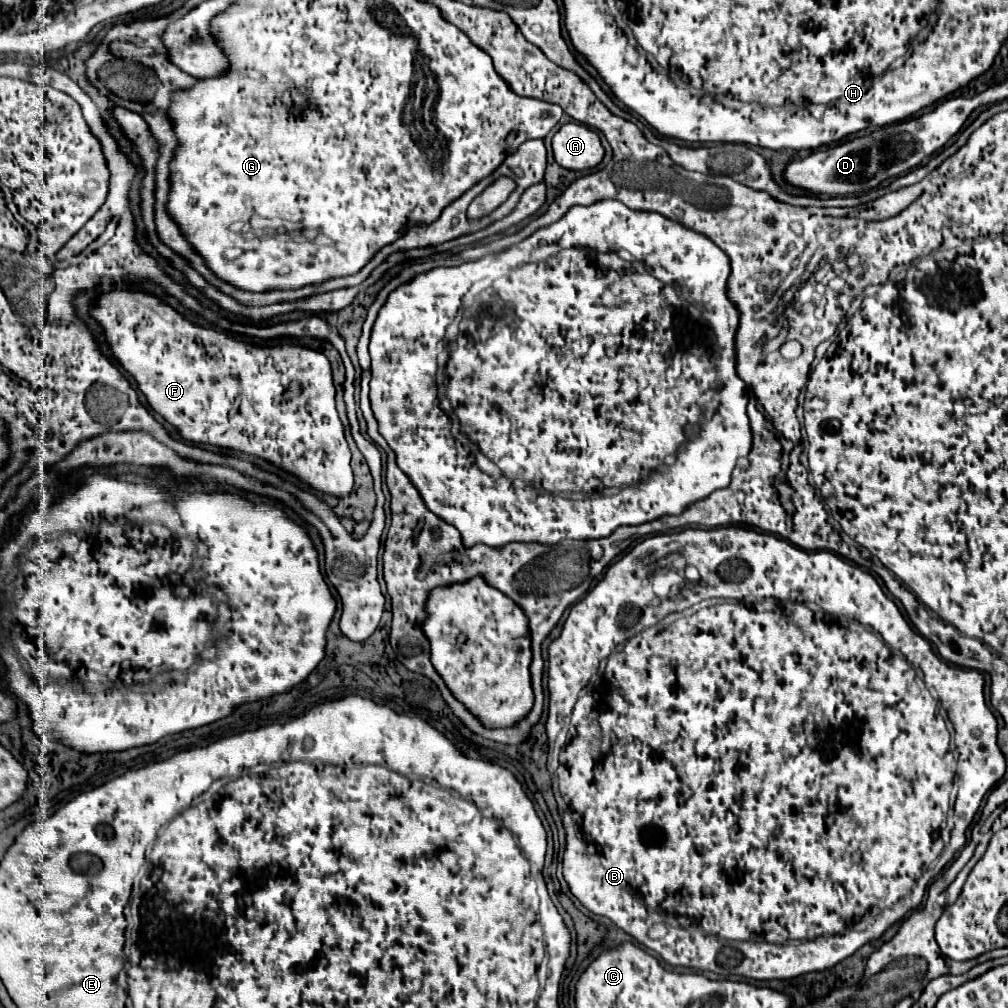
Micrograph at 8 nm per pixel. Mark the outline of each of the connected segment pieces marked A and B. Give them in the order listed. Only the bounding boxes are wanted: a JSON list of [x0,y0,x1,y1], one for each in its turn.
[[553,122,605,170],[547,526,1007,980]]

